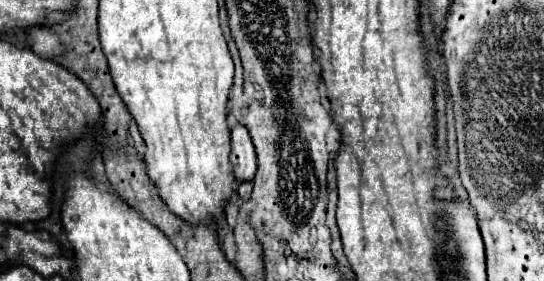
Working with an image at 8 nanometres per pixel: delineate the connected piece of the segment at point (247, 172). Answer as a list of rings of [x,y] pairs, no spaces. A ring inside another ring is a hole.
[[[236,125],[232,129],[232,153],[230,161],[234,165],[236,181],[252,181],[256,175],[256,153],[252,147],[252,139],[244,125]]]

